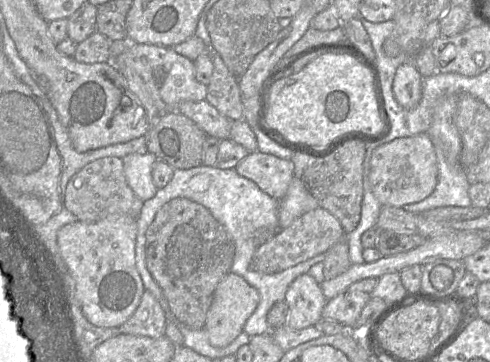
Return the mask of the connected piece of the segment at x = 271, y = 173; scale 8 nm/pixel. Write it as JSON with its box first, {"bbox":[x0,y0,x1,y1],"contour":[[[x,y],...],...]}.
{"bbox":[236,151,293,200],"contour":[[[254,151],[247,154],[236,166],[239,175],[254,183],[276,200],[284,198],[293,178],[291,160]]]}

